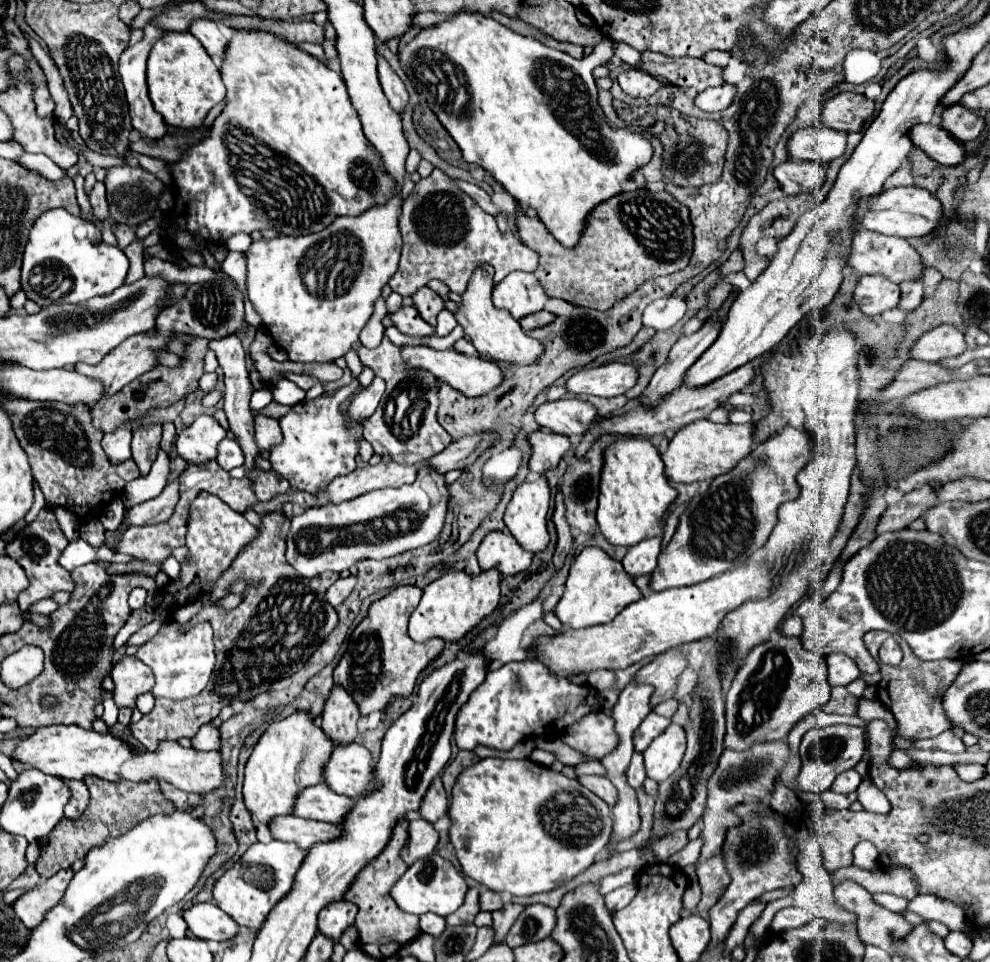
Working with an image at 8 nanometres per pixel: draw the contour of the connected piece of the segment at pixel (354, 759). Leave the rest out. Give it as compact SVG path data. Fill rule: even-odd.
M336 746L324 768L324 780L336 794L358 800L380 786L374 776L374 766L376 762L364 746Z

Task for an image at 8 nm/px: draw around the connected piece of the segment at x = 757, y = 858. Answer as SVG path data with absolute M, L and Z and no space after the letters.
M752 814L744 818L744 822L730 830L722 848L722 858L726 862L726 868L732 876L732 884L724 892L724 896L718 900L716 906L710 910L710 924L712 924L712 944L716 946L726 938L730 932L738 912L750 904L754 898L768 890L776 888L786 888L786 886L796 886L802 880L802 874L792 866L792 856L790 856L790 840L782 834L782 824L780 820L774 820L772 816L766 814Z

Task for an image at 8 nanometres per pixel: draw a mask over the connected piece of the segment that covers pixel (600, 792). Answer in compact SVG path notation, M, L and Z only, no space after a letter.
M582 776L578 780L580 780L580 784L584 788L588 788L590 792L594 792L606 804L614 806L614 802L616 802L616 788L612 786L612 782L608 778L604 778L604 776Z

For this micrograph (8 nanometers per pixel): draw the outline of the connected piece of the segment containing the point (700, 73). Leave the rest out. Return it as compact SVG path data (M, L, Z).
M644 52L642 54L644 70L652 76L664 78L672 82L674 86L692 86L698 92L710 88L710 86L722 86L722 68L710 66L700 58L668 58L664 54L656 52Z

